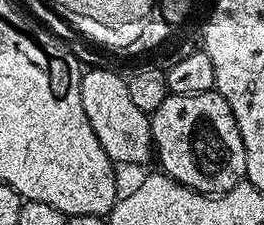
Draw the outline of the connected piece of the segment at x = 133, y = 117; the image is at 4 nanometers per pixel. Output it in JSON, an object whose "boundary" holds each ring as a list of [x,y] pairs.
{"boundary":[[[98,67],[95,71],[87,70],[82,77],[80,85],[80,101],[84,101],[84,113],[88,113],[88,125],[92,125],[92,133],[96,133],[96,141],[108,153],[111,163],[146,163],[151,162],[154,155],[154,142],[152,141],[152,129],[150,128],[150,115],[147,112],[136,109],[132,105],[132,97],[128,94],[128,85],[125,78],[114,71],[105,71]]]}

